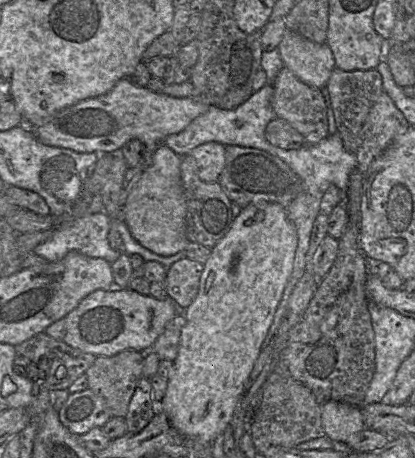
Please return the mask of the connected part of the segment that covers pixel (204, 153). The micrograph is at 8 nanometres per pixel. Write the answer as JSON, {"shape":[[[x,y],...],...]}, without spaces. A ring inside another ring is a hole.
{"shape":[[[208,142],[197,146],[189,153],[196,162],[197,175],[206,183],[218,182],[225,167],[225,146]]]}

